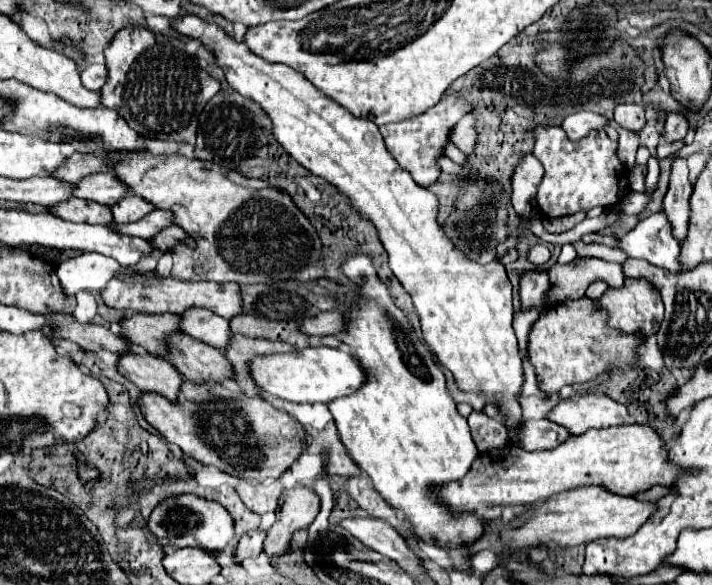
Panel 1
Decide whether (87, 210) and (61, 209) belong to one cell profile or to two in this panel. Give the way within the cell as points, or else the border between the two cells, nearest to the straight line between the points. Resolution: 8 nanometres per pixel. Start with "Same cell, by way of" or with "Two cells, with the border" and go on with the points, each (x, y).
Same cell, by way of (82, 212)

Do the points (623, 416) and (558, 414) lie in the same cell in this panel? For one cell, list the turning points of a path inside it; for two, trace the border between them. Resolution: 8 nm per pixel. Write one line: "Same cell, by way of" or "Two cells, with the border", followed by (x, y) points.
Same cell, by way of (600, 411)

